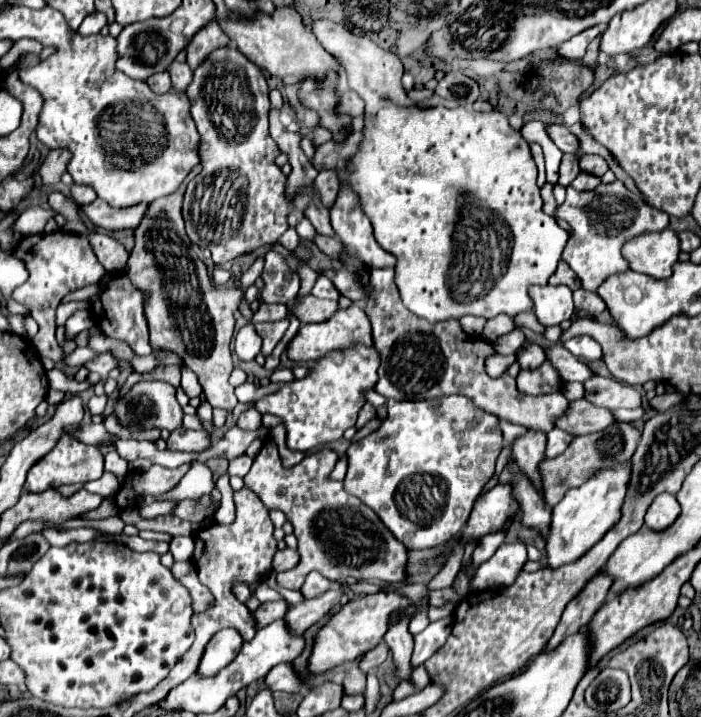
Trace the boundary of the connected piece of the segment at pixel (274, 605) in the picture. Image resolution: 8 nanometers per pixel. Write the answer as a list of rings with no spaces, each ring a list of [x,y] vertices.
[[[281,597],[277,601],[267,601],[263,603],[257,611],[255,611],[255,621],[257,621],[257,627],[265,627],[277,619],[283,619],[285,613],[289,609],[289,603]]]

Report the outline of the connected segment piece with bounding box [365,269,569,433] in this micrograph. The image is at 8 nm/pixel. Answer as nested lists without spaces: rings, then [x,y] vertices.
[[[393,269],[371,271],[371,291],[365,303],[365,313],[371,319],[375,349],[381,355],[375,391],[389,401],[417,401],[425,397],[437,399],[441,395],[447,397],[459,393],[473,399],[483,411],[517,425],[537,427],[537,431],[543,433],[549,433],[555,427],[555,421],[569,411],[569,401],[563,397],[563,393],[531,397],[517,389],[515,379],[507,371],[503,371],[497,379],[489,377],[485,359],[497,353],[493,343],[489,343],[485,337],[467,335],[459,321],[449,319],[433,325],[413,315],[401,303]]]

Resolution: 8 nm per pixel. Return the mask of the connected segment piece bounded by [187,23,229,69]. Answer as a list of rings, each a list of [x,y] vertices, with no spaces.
[[[209,23],[187,45],[189,67],[195,69],[197,65],[201,65],[201,59],[205,59],[205,55],[211,55],[217,47],[225,45],[229,45],[229,37],[221,31],[221,27],[217,27],[217,23]]]

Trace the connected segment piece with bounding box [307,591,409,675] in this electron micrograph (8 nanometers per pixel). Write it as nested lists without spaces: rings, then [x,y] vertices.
[[[379,591],[367,597],[355,597],[347,605],[341,607],[339,613],[333,613],[329,621],[317,631],[313,641],[313,651],[307,661],[307,669],[311,675],[321,675],[333,671],[339,665],[353,663],[359,655],[367,653],[369,649],[377,647],[387,631],[387,621],[391,611],[407,607],[409,599],[399,597],[393,591]]]

